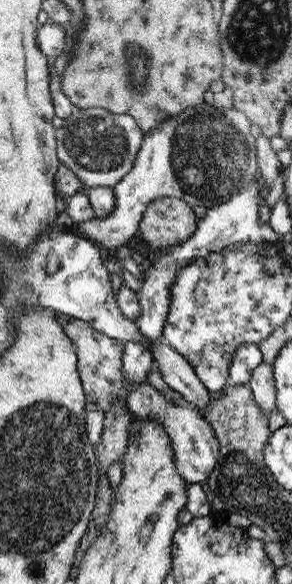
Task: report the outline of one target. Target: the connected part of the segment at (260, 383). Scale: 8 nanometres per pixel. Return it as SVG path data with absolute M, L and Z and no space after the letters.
M263 361L260 366L257 366L248 385L252 388L252 393L256 402L263 409L264 415L266 417L271 415L271 411L276 409L276 389L272 364Z

